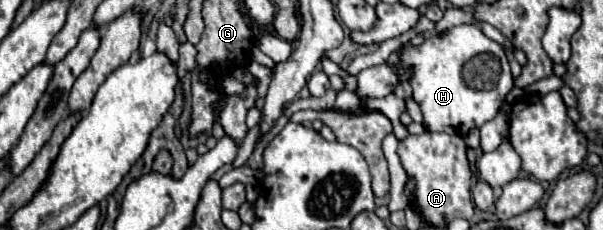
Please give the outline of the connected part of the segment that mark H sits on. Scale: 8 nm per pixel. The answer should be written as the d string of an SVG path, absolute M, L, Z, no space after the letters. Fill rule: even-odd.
M459 25L443 31L443 35L435 35L425 39L421 45L415 47L405 47L399 57L401 65L411 71L409 85L413 87L413 99L421 107L423 113L423 127L427 131L445 131L453 135L465 137L469 129L481 127L483 123L491 121L499 107L505 101L505 95L513 89L513 77L511 69L505 57L505 51L499 43L493 39L485 37L475 25ZM481 53L491 53L499 59L501 63L501 75L499 81L495 83L493 89L481 91L473 89L463 81L463 65Z

